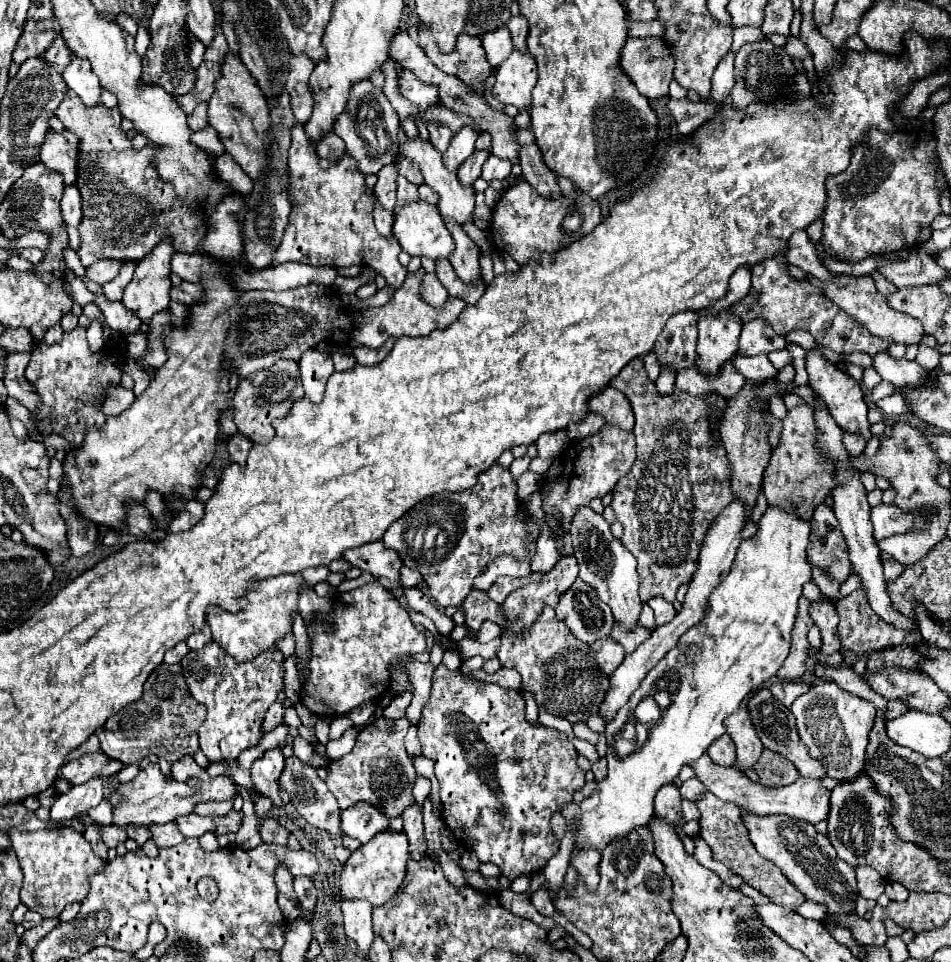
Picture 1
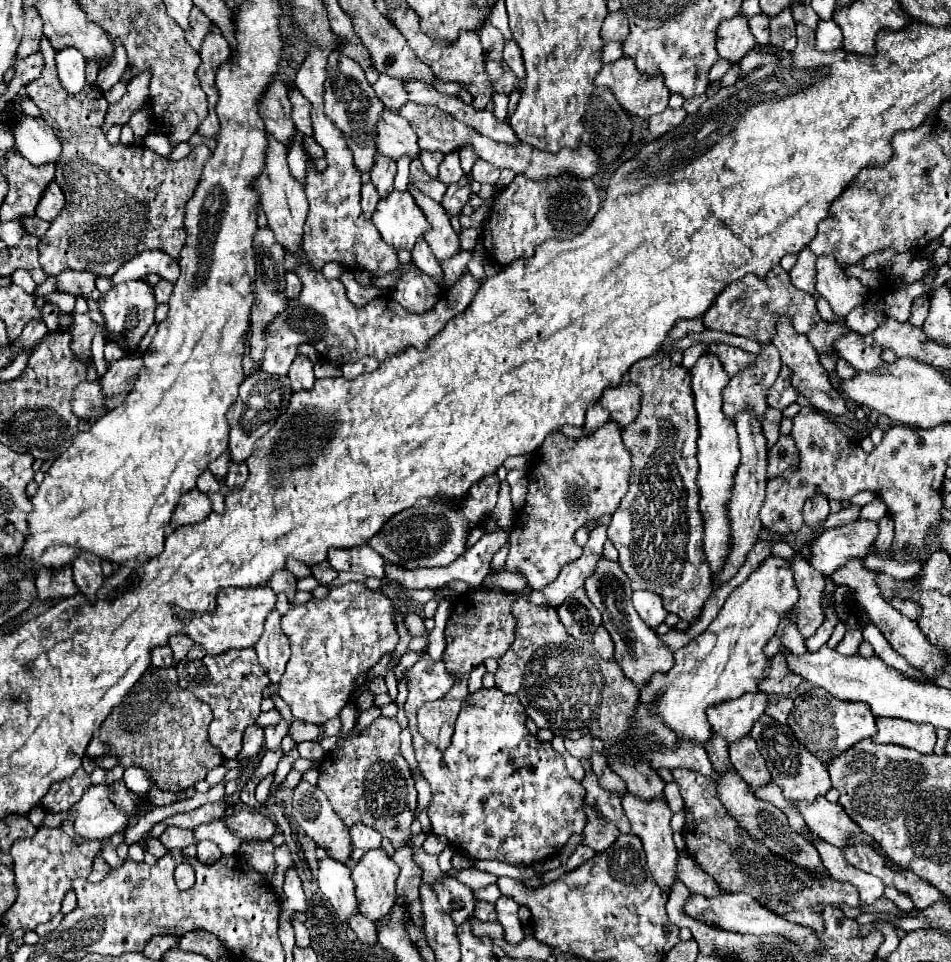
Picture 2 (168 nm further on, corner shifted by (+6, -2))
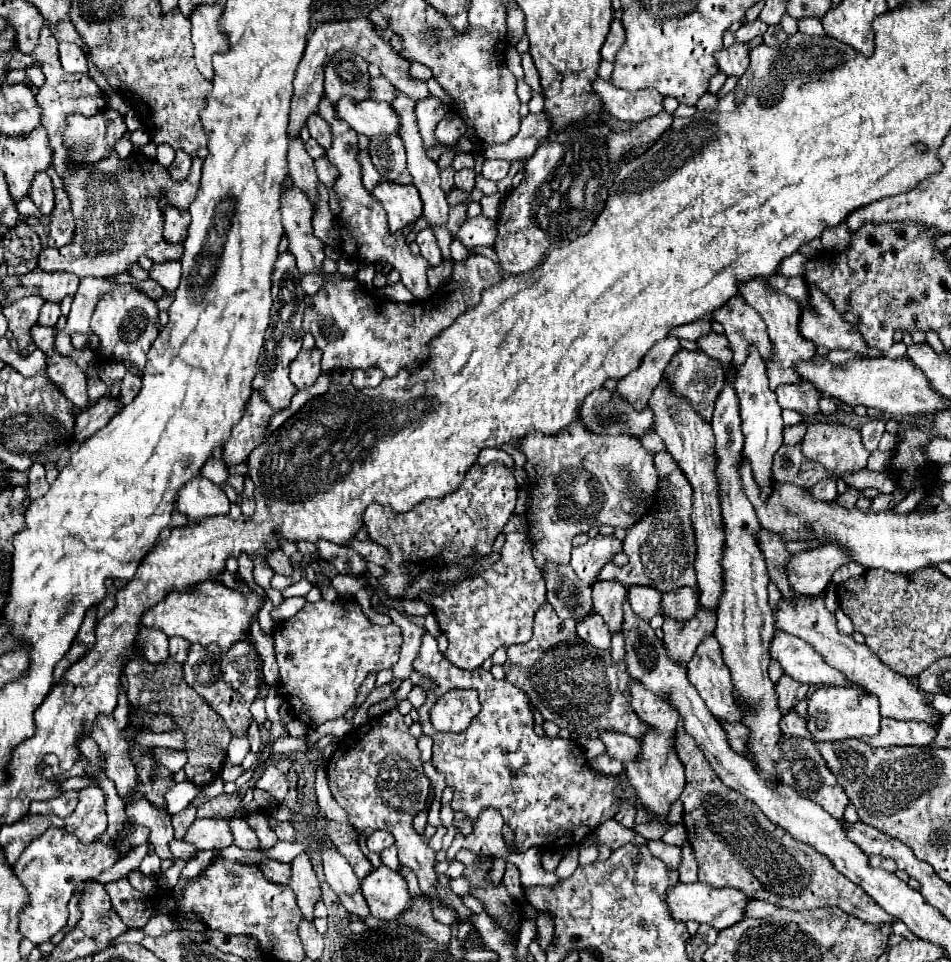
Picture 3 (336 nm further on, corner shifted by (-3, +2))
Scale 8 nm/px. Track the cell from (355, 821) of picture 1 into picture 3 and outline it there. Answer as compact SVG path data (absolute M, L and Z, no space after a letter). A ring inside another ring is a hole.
M378 830L378 832L374 832L374 834L368 836L366 844L368 844L368 848L372 852L382 852L384 848L388 848L388 846L394 844L394 836L388 834L388 832L384 832L384 830Z

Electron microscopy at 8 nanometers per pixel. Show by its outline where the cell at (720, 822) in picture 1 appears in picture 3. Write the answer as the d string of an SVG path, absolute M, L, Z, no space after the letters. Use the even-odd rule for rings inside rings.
M684 726L676 730L676 750L686 768L686 786L680 794L684 804L682 824L688 832L688 842L694 848L698 860L698 878L714 888L742 890L748 898L770 902L778 908L808 910L838 906L864 922L892 924L896 918L886 914L860 886L854 886L844 874L838 874L830 860L818 854L812 846L794 840L786 830L764 818L762 810L754 802L746 802L742 794L722 786L718 774L710 770L710 764L694 738L686 734Z

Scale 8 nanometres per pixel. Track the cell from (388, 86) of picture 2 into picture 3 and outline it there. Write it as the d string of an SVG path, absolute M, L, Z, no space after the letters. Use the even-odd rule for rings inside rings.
M382 76L370 80L370 98L376 102L392 103L396 96L396 88Z

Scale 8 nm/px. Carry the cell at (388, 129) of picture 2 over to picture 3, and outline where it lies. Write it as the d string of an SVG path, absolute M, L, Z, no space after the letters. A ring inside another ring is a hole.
M340 98L334 104L334 110L338 114L338 120L344 120L358 134L378 136L398 132L398 116L386 102L354 102L352 98Z

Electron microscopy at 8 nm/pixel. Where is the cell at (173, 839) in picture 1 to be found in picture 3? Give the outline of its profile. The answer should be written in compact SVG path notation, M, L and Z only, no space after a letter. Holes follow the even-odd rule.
M222 818L196 820L188 828L184 840L200 850L224 850L234 844L234 836L230 836L230 824Z

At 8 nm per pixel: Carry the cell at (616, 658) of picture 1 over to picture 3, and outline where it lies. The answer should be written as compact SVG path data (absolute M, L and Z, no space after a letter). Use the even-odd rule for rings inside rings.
M618 580L594 584L594 592L592 592L594 610L604 618L610 632L616 632L622 626L622 618L624 618L622 604L626 602L626 594L628 588L622 586Z

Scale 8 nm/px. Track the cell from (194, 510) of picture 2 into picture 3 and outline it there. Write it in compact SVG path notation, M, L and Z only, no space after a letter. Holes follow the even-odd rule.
M198 476L198 478L192 478L186 486L182 486L182 490L178 492L176 506L184 516L196 520L196 518L214 516L214 514L216 516L228 514L230 502L220 486Z

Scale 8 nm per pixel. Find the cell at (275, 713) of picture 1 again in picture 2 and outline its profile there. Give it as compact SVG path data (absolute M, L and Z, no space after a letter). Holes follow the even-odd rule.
M257 724L249 726L249 730L245 730L243 733L242 749L237 758L239 760L254 758L263 746L263 742L265 742L263 728L259 728Z

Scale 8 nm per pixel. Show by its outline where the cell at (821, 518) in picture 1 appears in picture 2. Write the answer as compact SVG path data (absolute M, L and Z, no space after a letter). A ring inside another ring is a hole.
M813 496L805 502L803 508L803 516L805 516L805 526L811 530L817 530L819 526L825 524L825 518L829 516L829 502L825 496Z

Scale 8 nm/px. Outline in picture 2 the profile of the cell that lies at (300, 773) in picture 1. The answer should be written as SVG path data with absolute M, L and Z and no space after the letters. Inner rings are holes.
M301 780L293 788L293 816L299 822L299 826L307 832L307 836L313 838L319 848L325 848L331 858L335 858L339 862L347 862L349 860L349 854L353 850L351 838L349 838L349 830L341 822L341 818L333 812L329 800L325 798L325 794L323 794L323 790L319 786L313 786L313 784Z

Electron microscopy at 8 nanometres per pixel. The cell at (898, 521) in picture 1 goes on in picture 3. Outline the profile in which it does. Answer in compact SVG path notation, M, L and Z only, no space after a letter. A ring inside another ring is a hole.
M828 544L818 550L794 554L790 562L786 562L786 576L796 594L818 596L828 586L834 570L848 562L844 550L838 550L836 544Z

